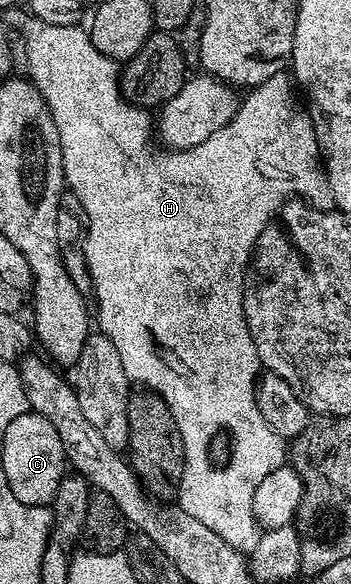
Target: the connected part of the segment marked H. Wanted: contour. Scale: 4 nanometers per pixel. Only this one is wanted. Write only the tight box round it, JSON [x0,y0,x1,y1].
[25,19,333,555]

